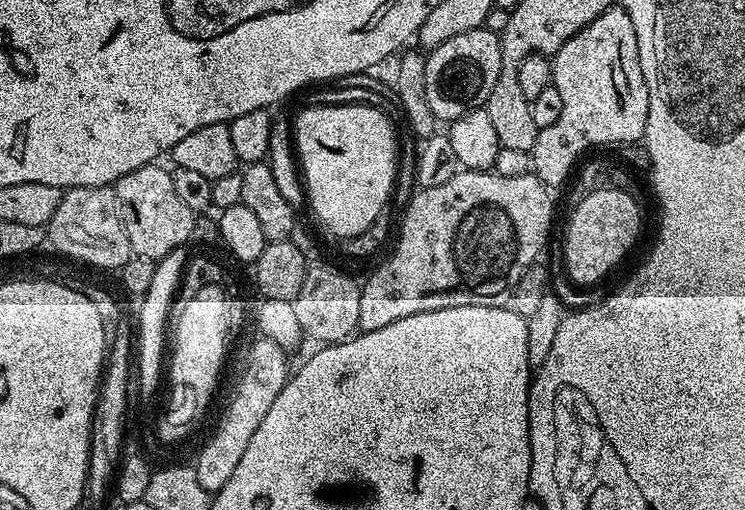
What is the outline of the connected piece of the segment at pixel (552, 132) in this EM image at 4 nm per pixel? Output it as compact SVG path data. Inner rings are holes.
M620 6L607 8L601 16L594 18L594 22L571 36L554 53L551 61L552 84L558 94L562 94L562 114L558 114L558 122L554 122L554 126L537 131L530 153L530 164L534 175L543 184L555 186L562 183L568 175L568 179L573 175L578 161L585 155L583 152L591 144L632 144L643 137L648 117L648 87L642 74L634 24L630 22L630 14L626 14Z

